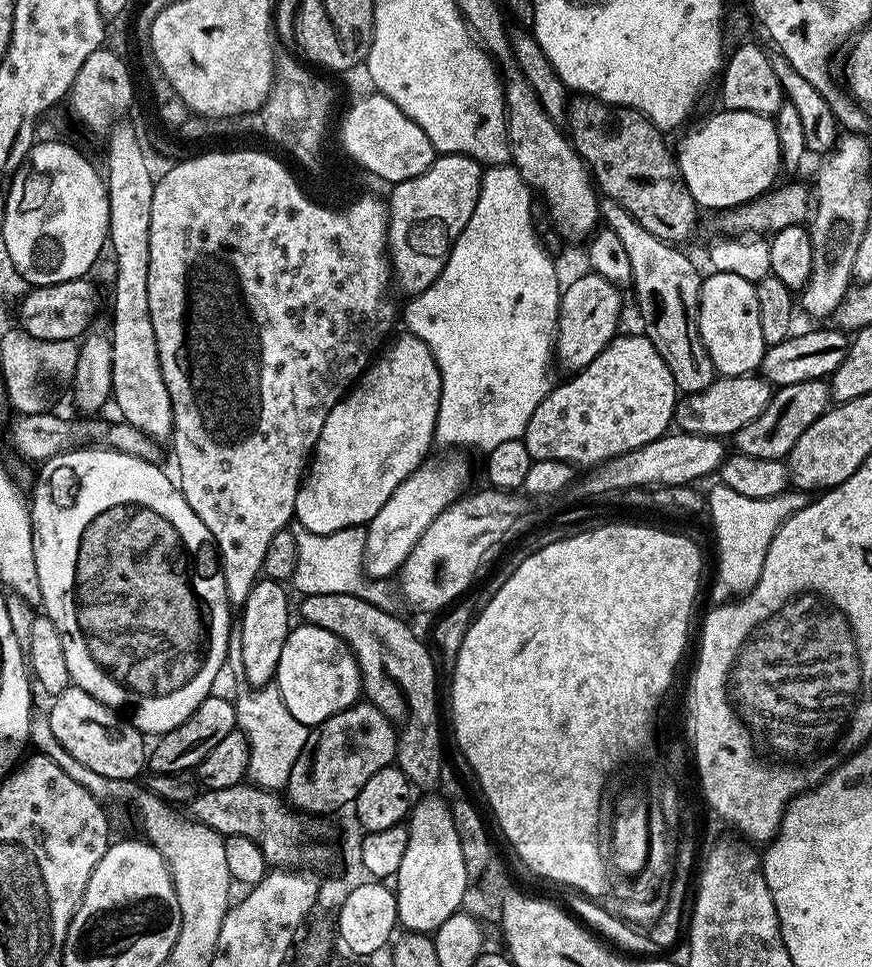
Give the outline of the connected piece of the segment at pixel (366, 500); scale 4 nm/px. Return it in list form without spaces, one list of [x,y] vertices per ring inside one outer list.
[[[411,334],[403,335],[400,337],[397,335],[373,359],[372,363],[365,368],[364,375],[352,385],[350,391],[337,402],[334,410],[330,410],[330,415],[326,417],[326,426],[322,426],[322,434],[318,434],[316,449],[312,452],[312,459],[304,473],[304,479],[301,480],[300,489],[296,495],[296,515],[294,520],[299,527],[305,528],[308,532],[313,532],[314,534],[334,534],[334,530],[346,530],[347,528],[367,526],[374,518],[374,514],[378,514],[378,510],[382,510],[382,506],[386,503],[386,498],[390,498],[390,494],[394,494],[394,490],[398,490],[398,486],[413,470],[425,463],[427,456],[424,455],[427,454],[428,447],[433,447],[436,438],[438,402],[440,401],[440,371],[434,362],[434,354],[430,354],[426,342],[422,342],[419,338]]]

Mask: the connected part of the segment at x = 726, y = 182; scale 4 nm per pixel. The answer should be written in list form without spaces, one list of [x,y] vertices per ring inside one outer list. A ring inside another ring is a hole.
[[[742,110],[719,111],[690,129],[674,152],[682,178],[701,209],[727,210],[757,200],[777,183],[776,175],[782,172],[773,117]]]

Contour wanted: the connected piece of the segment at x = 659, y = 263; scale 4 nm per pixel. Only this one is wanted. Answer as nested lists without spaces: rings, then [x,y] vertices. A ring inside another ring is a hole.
[[[601,199],[600,216],[603,223],[614,234],[618,234],[626,255],[630,257],[632,270],[631,291],[636,291],[640,312],[644,315],[644,328],[648,340],[662,354],[662,362],[670,366],[677,389],[691,394],[706,390],[717,379],[716,368],[710,362],[710,354],[702,342],[698,330],[698,310],[700,309],[700,281],[702,272],[677,245],[668,244],[662,238],[650,234],[621,204]]]

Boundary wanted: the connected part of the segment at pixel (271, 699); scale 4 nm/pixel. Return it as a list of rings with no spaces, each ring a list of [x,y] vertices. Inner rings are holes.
[[[275,683],[247,691],[234,700],[239,731],[248,740],[247,779],[258,788],[283,789],[290,778],[294,762],[307,744],[309,725],[298,722],[298,718],[294,718],[290,710],[286,710],[286,702]]]

